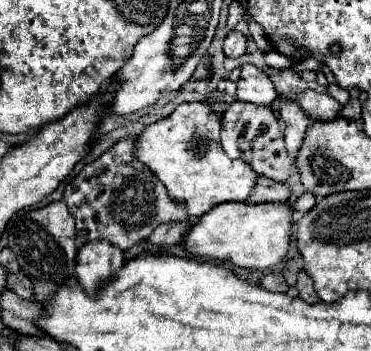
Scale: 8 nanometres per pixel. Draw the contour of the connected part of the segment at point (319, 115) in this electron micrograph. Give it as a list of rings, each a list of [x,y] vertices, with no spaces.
[[[302,91],[294,97],[294,101],[304,107],[304,111],[312,117],[312,121],[332,121],[340,113],[340,103],[328,93]]]

